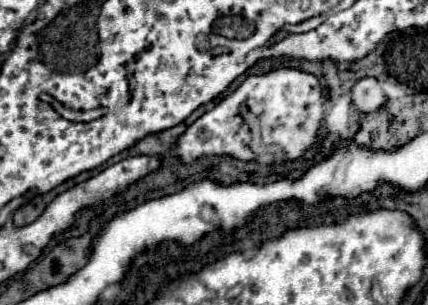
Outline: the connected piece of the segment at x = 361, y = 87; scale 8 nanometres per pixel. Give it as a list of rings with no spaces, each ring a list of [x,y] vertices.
[[[362,78],[352,88],[352,102],[360,112],[368,114],[386,104],[386,94],[376,78]]]

